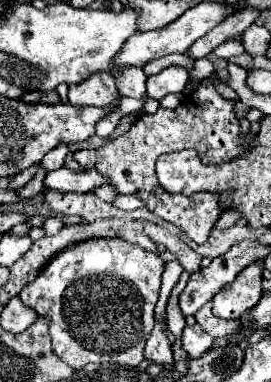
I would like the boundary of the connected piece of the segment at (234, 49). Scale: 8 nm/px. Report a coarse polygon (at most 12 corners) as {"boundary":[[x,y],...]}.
{"boundary":[[226,41],[214,49],[220,59],[240,55],[238,41]]}

